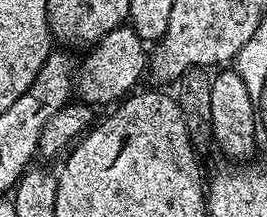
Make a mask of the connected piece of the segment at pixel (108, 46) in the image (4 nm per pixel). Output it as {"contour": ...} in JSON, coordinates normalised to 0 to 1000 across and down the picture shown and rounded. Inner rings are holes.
{"contour":[[[483,111],[401,147],[401,166],[375,175],[322,249],[333,253],[318,290],[307,304],[300,290],[281,341],[281,433],[300,465],[352,498],[408,498],[449,475],[517,410],[513,373],[551,341],[547,198],[532,194],[513,143]]]}

